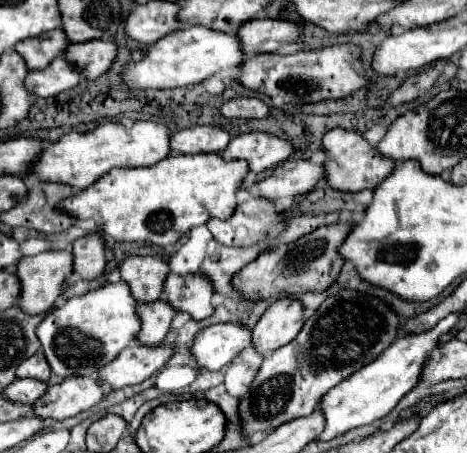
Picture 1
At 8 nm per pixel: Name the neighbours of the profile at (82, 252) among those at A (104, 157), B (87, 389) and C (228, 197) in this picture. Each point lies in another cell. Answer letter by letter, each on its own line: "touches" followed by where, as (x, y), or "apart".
A: apart
B: apart
C: touches (103, 233)

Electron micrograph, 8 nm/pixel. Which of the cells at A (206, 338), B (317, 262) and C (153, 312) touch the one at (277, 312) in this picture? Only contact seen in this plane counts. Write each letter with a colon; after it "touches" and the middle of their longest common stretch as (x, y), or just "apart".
A: touches (252, 338)
B: touches (283, 295)
C: apart

